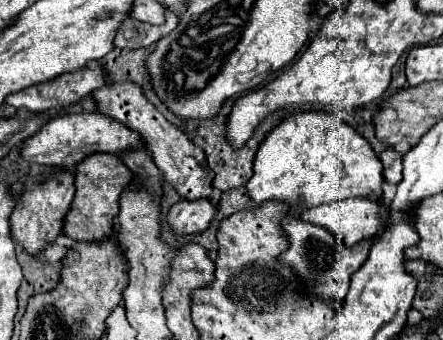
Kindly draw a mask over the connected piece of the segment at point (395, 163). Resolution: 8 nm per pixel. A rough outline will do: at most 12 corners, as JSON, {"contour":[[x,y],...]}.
{"contour":[[394,149],[380,153],[386,183],[402,181],[402,155]]}

